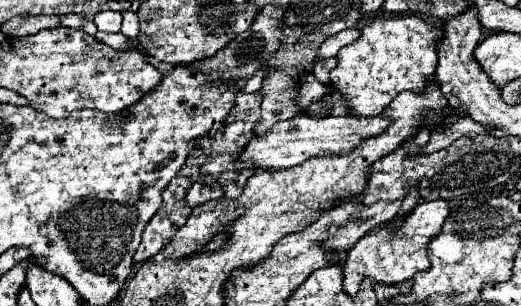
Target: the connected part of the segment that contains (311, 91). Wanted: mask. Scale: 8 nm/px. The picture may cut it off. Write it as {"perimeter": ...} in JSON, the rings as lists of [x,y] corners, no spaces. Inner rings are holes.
{"perimeter":[[[307,75],[303,87],[299,87],[299,95],[295,97],[295,103],[297,103],[297,107],[301,107],[301,111],[307,111],[307,107],[311,103],[319,101],[325,95],[325,91],[327,91],[327,87],[321,81],[317,81],[313,75]]]}

